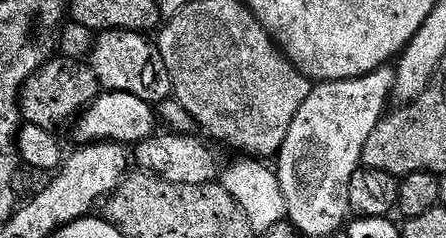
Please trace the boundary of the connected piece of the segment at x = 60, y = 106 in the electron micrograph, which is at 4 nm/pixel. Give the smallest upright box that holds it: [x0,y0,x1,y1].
[19,55,100,131]

